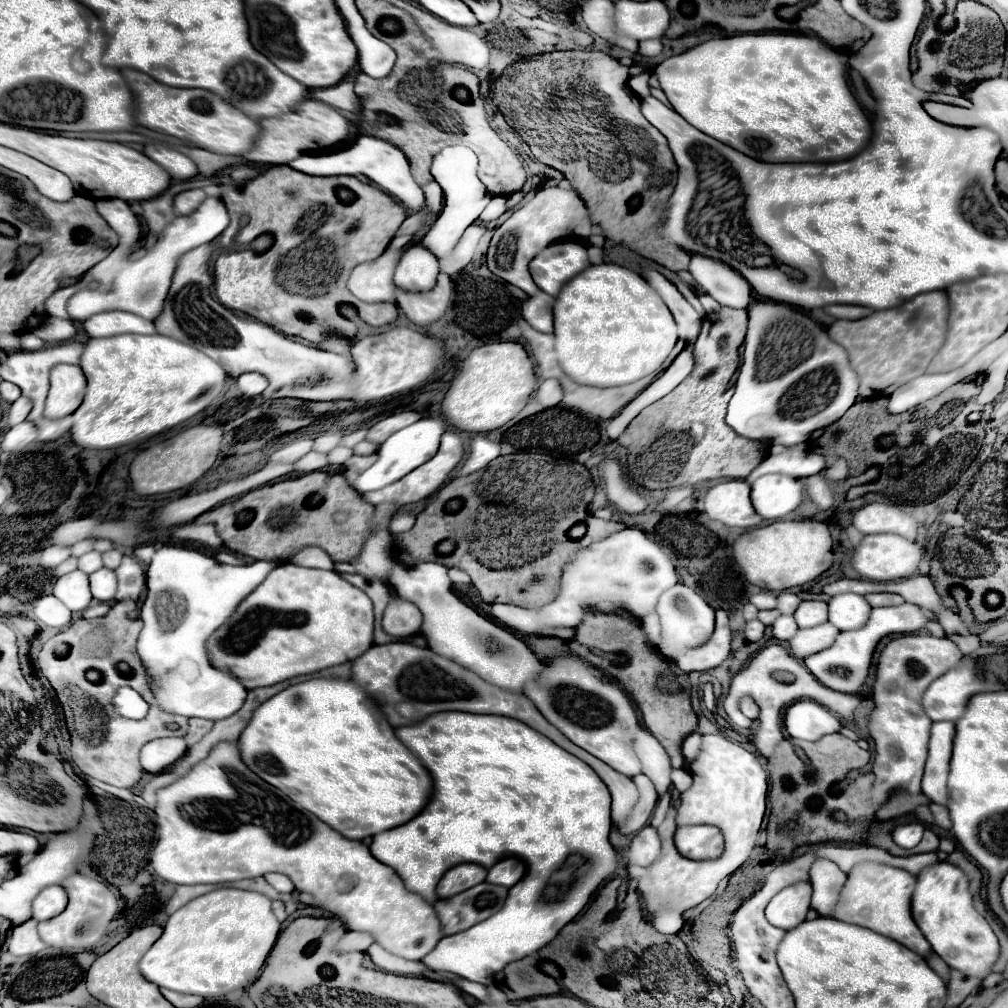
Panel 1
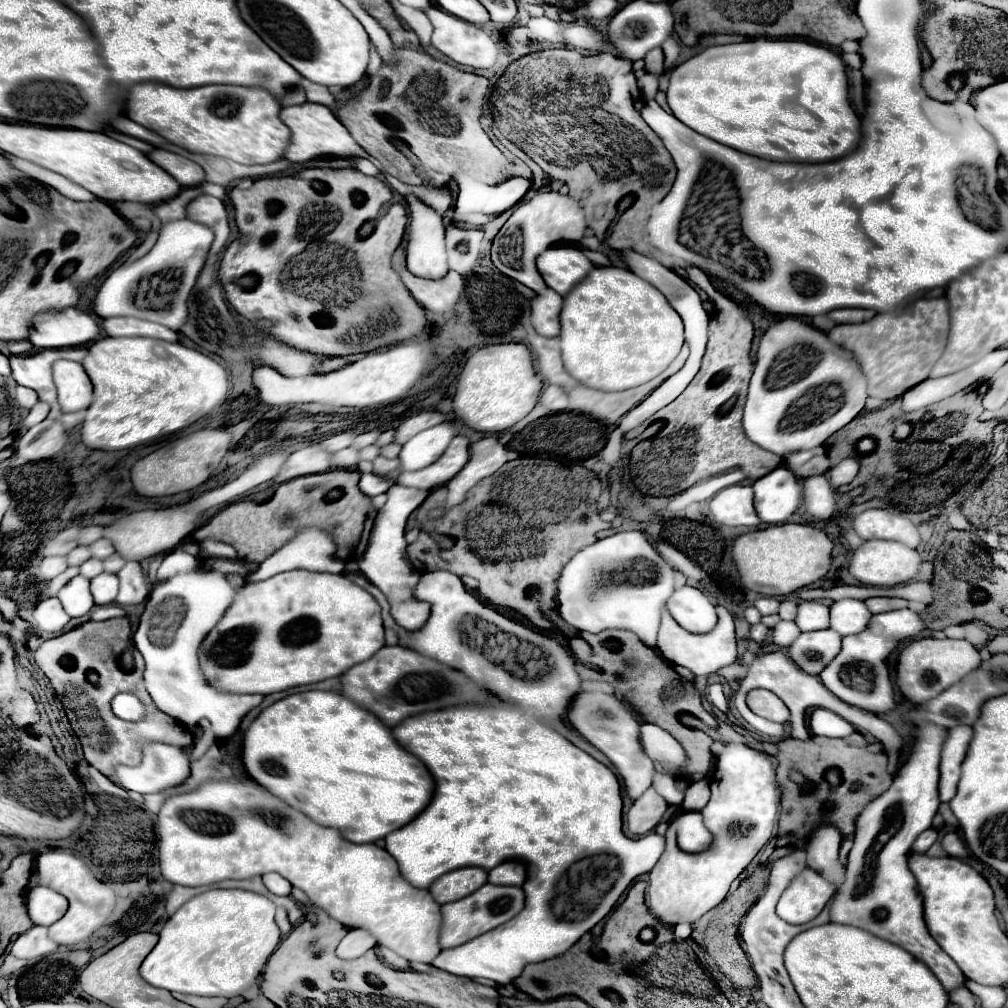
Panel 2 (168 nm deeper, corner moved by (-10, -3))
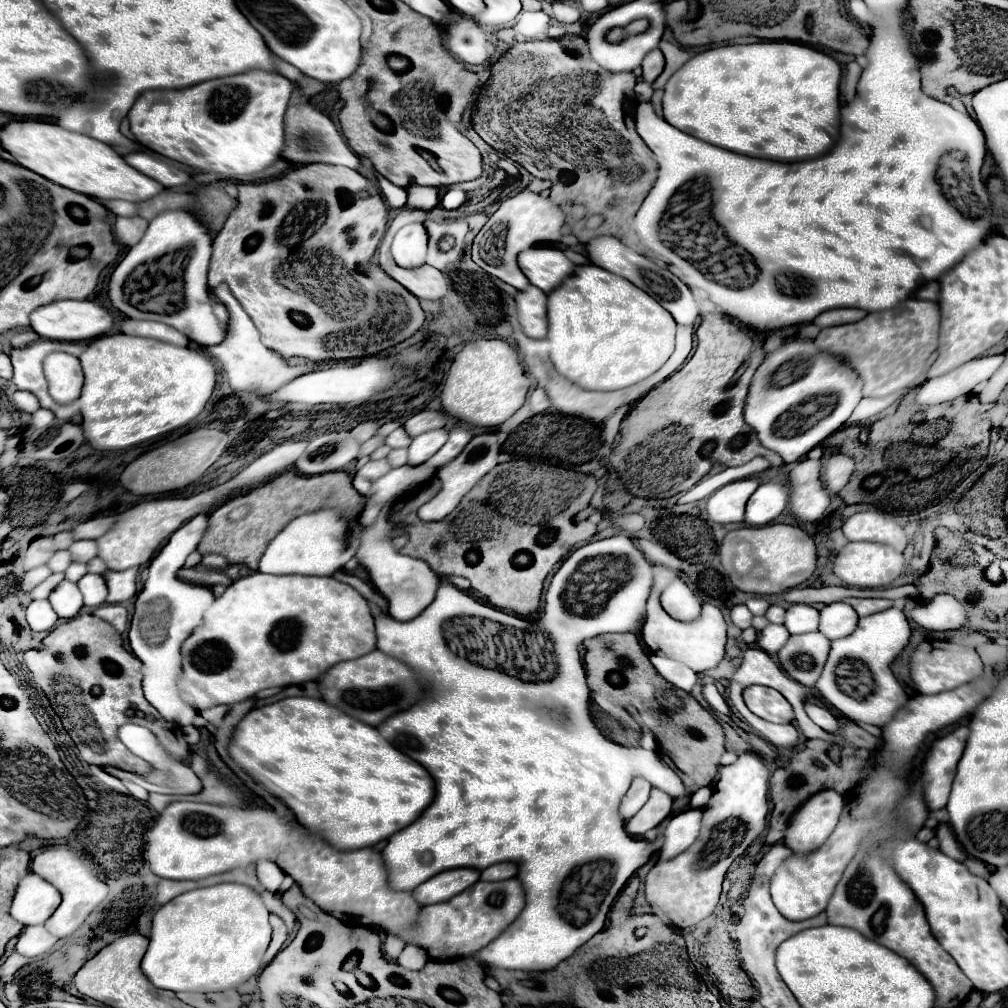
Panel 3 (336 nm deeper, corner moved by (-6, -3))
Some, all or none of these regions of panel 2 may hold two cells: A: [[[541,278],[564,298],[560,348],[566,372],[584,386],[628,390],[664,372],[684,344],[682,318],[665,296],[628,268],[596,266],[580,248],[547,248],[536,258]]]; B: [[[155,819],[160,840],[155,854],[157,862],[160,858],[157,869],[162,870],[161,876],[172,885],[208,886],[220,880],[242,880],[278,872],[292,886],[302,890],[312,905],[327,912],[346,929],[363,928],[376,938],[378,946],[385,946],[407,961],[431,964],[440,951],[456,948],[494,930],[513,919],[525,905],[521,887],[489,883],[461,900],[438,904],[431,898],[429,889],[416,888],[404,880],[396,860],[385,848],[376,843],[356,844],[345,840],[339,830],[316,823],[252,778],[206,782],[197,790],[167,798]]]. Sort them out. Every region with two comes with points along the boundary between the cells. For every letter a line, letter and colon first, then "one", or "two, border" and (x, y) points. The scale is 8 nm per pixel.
A: two, border (594, 267), (579, 282), (566, 296)
B: two, border (441, 905), (439, 907), (440, 925), (437, 942), (442, 949)

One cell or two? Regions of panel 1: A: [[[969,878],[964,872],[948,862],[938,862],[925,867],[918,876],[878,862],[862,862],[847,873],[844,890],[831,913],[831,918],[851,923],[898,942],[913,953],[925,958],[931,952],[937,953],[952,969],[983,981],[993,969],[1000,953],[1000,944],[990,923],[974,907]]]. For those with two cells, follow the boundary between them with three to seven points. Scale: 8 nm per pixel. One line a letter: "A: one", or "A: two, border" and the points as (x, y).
A: two, border (916, 876), (910, 897), (910, 913), (933, 951)

